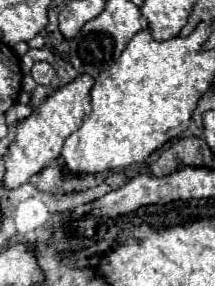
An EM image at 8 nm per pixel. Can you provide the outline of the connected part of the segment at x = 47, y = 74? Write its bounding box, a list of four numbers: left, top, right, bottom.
[31,62,55,84]

